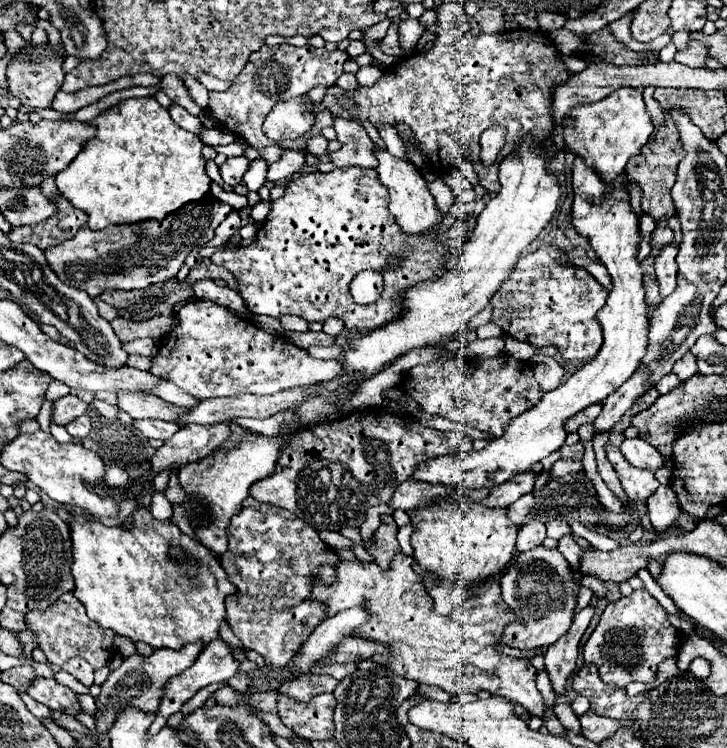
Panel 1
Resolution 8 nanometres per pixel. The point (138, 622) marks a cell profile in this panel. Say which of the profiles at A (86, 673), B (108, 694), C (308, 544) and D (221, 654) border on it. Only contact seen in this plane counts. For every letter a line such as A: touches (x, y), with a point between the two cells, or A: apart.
A: apart
B: touches (180, 646)
C: touches (229, 582)
D: touches (211, 639)

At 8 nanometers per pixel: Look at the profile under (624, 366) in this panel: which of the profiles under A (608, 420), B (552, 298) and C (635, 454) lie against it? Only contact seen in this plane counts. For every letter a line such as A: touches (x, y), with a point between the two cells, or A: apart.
A: touches (622, 384)
B: touches (600, 325)
C: apart

